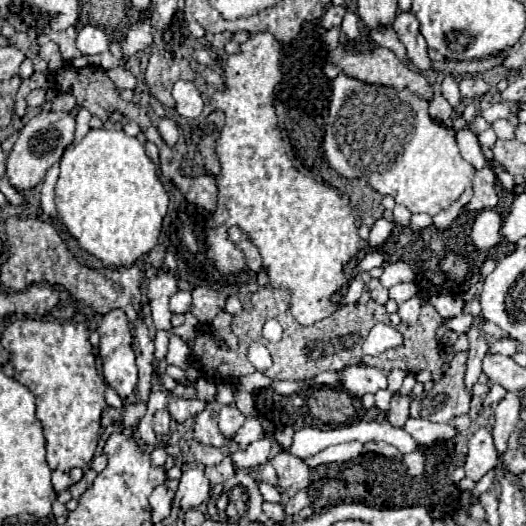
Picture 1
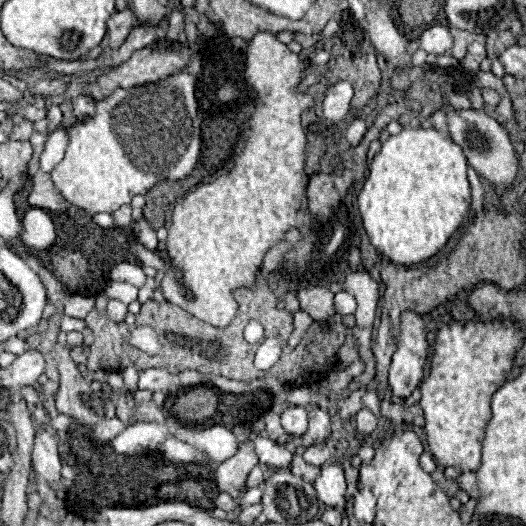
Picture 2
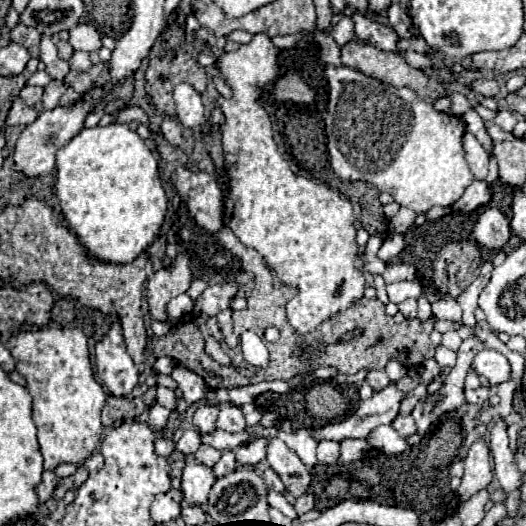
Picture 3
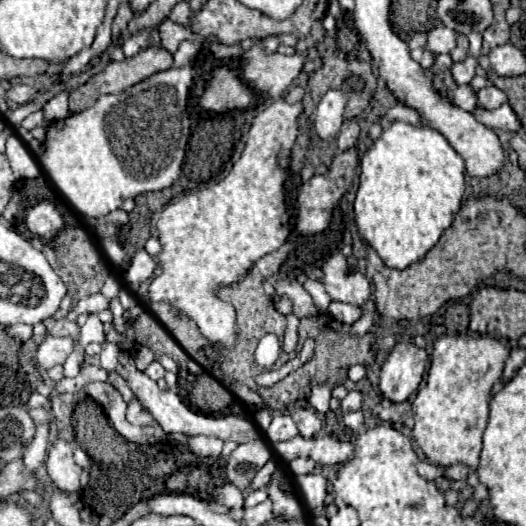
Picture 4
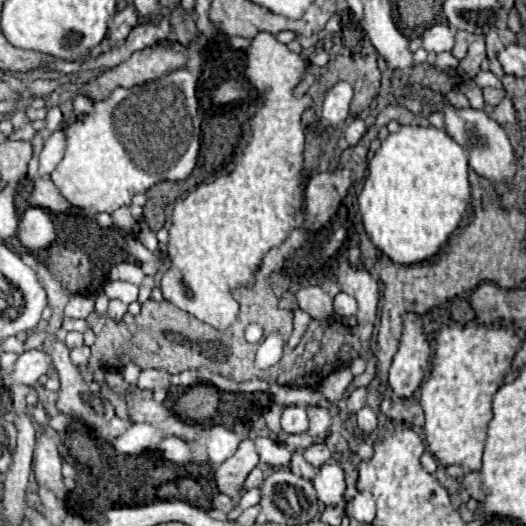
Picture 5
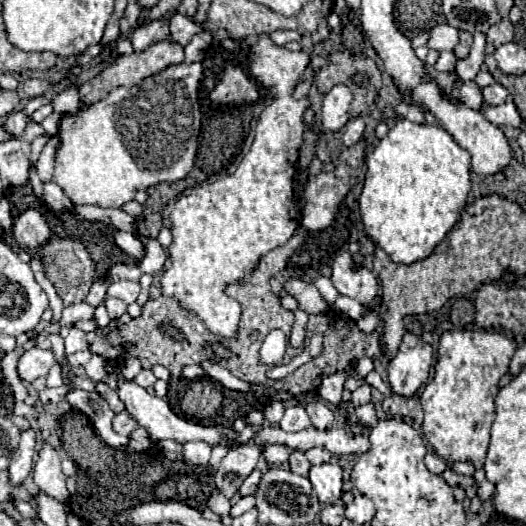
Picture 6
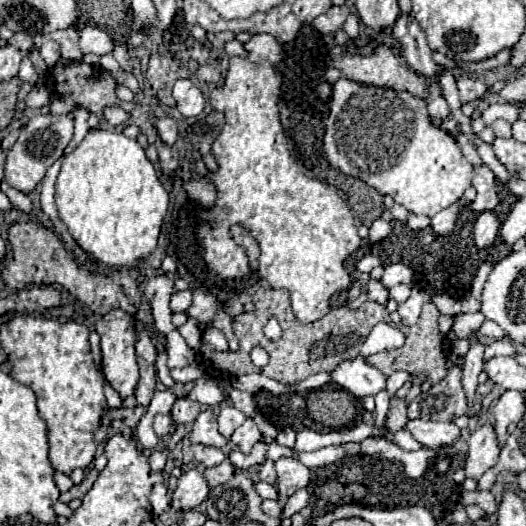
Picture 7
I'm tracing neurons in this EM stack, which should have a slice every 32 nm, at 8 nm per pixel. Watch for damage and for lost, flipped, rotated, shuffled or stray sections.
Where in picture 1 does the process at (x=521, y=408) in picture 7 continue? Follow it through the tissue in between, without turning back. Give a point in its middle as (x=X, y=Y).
(x=506, y=414)

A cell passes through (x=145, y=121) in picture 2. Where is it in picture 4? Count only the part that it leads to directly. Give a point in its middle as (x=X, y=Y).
(x=131, y=143)

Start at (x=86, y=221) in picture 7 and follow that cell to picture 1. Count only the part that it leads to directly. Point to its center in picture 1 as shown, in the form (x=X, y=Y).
(x=108, y=198)

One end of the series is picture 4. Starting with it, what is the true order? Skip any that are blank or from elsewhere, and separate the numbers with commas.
4, 6, 3, 5, 2, 1, 7

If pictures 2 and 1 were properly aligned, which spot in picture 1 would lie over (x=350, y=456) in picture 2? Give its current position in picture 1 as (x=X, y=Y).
(x=175, y=456)

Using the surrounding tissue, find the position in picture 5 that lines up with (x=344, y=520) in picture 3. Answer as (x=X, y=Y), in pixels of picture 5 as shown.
(x=181, y=520)

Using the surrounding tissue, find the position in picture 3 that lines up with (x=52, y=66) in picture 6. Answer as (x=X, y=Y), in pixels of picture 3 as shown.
(x=473, y=66)

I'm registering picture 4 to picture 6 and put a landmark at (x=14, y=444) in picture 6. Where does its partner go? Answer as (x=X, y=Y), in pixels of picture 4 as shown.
(x=27, y=435)

